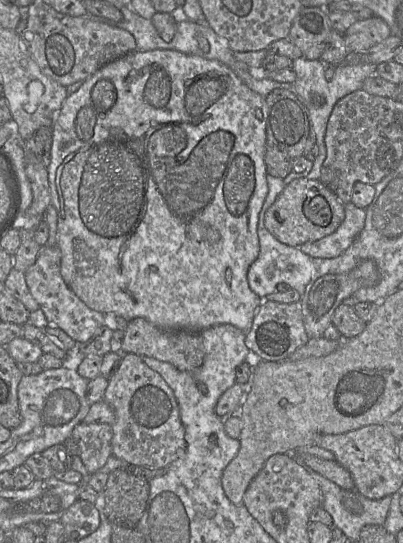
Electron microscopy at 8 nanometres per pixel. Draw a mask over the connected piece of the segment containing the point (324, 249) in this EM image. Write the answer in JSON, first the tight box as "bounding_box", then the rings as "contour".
{"bounding_box":[298,201,366,258],"contour":[[[351,201],[345,204],[345,218],[332,234],[298,247],[315,258],[335,258],[341,255],[356,239],[365,224],[366,212]]]}

